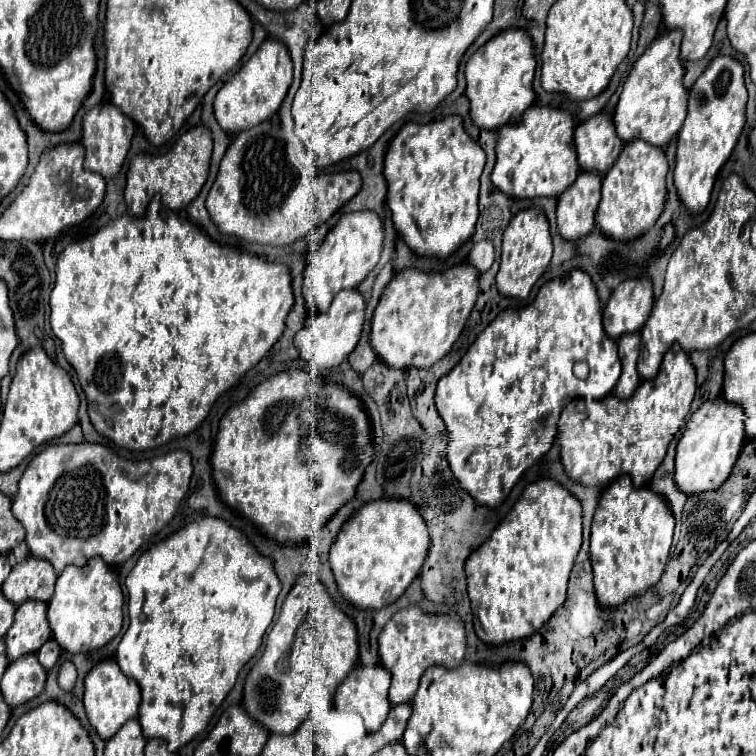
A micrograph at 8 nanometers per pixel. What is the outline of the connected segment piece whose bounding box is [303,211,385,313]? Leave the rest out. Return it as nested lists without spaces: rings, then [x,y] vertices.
[[[359,211],[343,215],[337,225],[327,233],[325,241],[313,251],[309,257],[305,279],[303,279],[303,293],[313,307],[323,313],[329,309],[333,297],[341,289],[355,289],[379,263],[383,251],[383,223],[375,211]]]

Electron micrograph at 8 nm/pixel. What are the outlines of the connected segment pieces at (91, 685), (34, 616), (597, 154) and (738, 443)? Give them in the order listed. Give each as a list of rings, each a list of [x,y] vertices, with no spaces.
[[[113,659],[97,663],[85,677],[85,711],[89,717],[89,723],[95,727],[101,739],[111,739],[125,721],[135,719],[139,705],[141,705],[141,689],[135,679],[121,673],[117,663]]]
[[[25,601],[17,607],[13,627],[5,635],[5,655],[9,661],[41,649],[51,639],[47,623],[47,605],[41,601]]]
[[[597,113],[575,129],[575,147],[583,171],[605,173],[621,153],[623,141],[617,137],[609,113]]]
[[[721,397],[703,403],[691,415],[691,419],[687,421],[687,429],[679,439],[675,455],[675,483],[681,491],[685,491],[687,495],[695,495],[715,491],[725,483],[745,443],[743,421],[745,421],[743,409]]]

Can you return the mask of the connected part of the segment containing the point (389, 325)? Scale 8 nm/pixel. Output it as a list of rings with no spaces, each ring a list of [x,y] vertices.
[[[469,263],[439,273],[405,269],[385,287],[371,321],[371,347],[389,367],[431,367],[443,359],[459,339],[479,293],[479,273]]]

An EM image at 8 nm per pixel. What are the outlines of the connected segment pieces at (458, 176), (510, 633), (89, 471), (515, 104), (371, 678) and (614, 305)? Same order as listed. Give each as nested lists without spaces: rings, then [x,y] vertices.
[[[457,115],[427,125],[405,123],[385,155],[387,205],[399,235],[421,257],[445,259],[473,233],[479,215],[479,177],[485,151],[473,141]]]
[[[539,479],[531,483],[503,523],[465,561],[467,593],[473,609],[473,623],[479,639],[487,645],[503,645],[527,639],[565,603],[567,581],[581,547],[581,503],[557,481]]]
[[[101,443],[51,445],[25,469],[13,499],[13,515],[25,527],[25,543],[31,555],[49,561],[55,573],[61,573],[67,565],[83,567],[93,557],[101,557],[107,565],[119,567],[175,517],[181,499],[189,491],[191,473],[191,455],[181,449],[149,461],[127,461]]]
[[[509,29],[495,35],[469,59],[465,67],[467,89],[465,95],[471,103],[471,119],[477,127],[495,131],[505,123],[515,123],[529,105],[535,101],[533,75],[535,57],[529,35],[523,29]]]
[[[357,665],[347,677],[345,683],[335,693],[335,707],[339,711],[353,711],[365,719],[369,733],[377,731],[391,709],[387,699],[391,685],[391,675],[385,667],[365,667]]]
[[[627,279],[613,289],[603,309],[603,327],[611,339],[629,331],[639,331],[649,319],[653,307],[653,289],[649,279]]]

